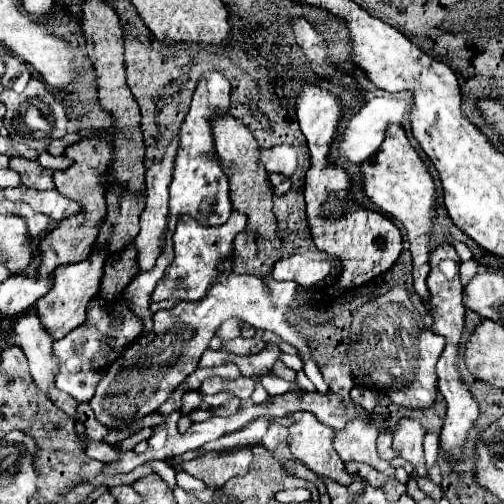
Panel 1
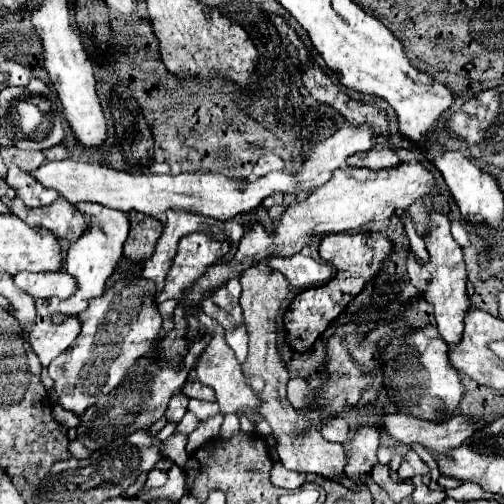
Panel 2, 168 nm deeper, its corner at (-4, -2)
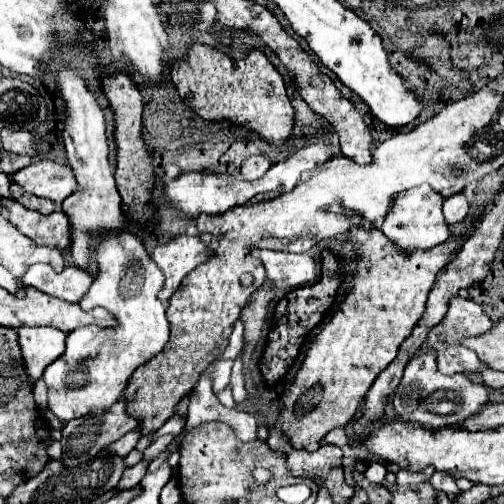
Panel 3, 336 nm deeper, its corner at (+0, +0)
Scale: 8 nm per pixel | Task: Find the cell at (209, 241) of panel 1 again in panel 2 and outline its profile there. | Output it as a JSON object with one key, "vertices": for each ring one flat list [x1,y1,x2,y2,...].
{"vertices":[[204,232,186,234,178,242,178,254,166,276,162,292,156,296,156,304,168,298,180,298,212,264,216,264,222,256,226,256,228,250,230,244,226,240,222,242,212,240]]}

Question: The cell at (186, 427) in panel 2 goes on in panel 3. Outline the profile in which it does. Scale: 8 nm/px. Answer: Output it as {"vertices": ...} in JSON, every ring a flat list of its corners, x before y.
{"vertices":[[162,436,162,438,158,438,154,444,150,444,146,450,144,450,144,462,152,462,160,452,162,452,162,448,164,446,168,446,168,442,172,440,172,436]]}

